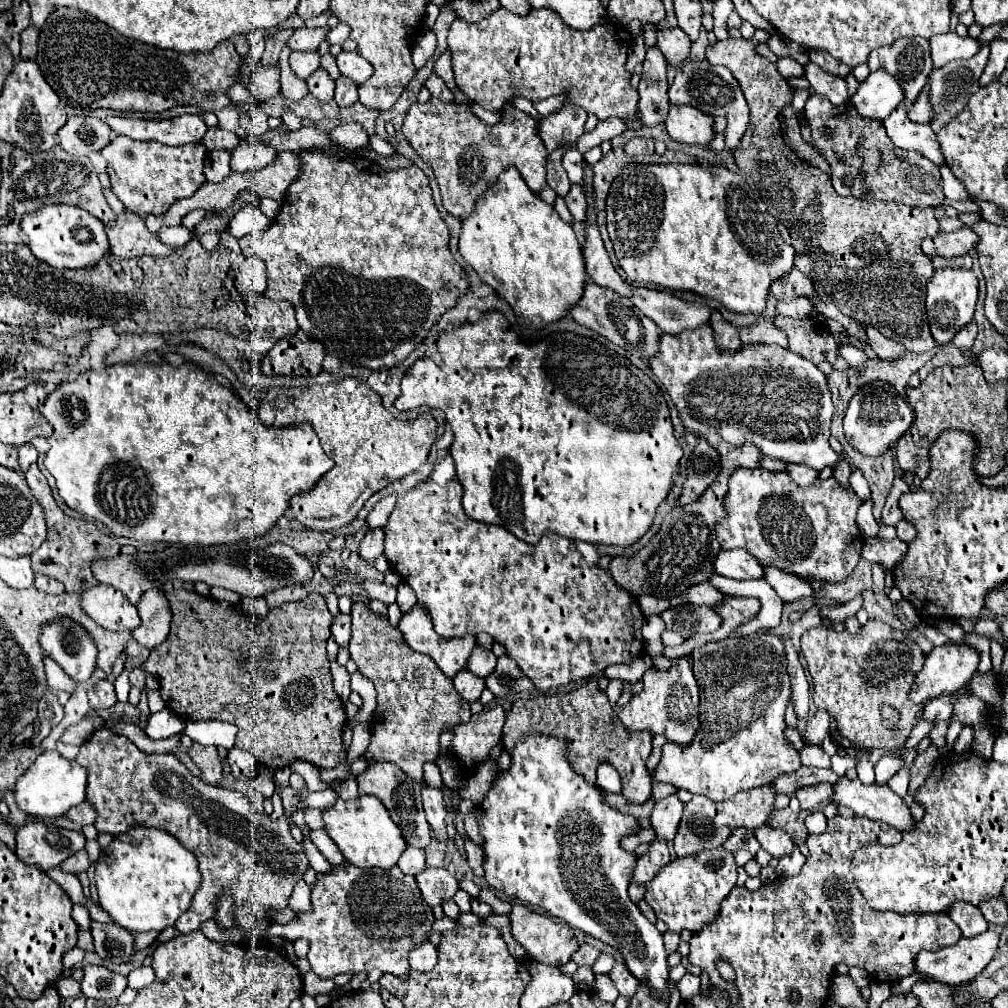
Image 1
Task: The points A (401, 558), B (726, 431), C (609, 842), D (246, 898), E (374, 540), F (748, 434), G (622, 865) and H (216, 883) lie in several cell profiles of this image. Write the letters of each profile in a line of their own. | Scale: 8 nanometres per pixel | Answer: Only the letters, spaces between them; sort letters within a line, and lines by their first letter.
A
B F
C G
D H
E

